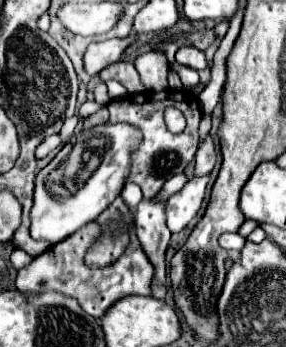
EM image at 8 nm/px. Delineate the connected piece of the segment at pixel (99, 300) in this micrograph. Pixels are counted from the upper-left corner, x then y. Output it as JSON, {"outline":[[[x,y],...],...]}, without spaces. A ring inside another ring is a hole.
{"outline":[[[90,223],[88,227],[82,227],[78,233],[64,239],[62,243],[56,243],[56,245],[48,247],[42,255],[34,257],[30,265],[26,265],[18,271],[16,287],[20,291],[26,291],[26,293],[58,291],[58,293],[70,295],[80,303],[80,307],[88,315],[92,315],[96,319],[100,319],[122,297],[152,295],[150,283],[152,283],[152,277],[154,277],[154,267],[148,261],[146,253],[142,251],[142,247],[140,247],[134,233],[130,235],[130,239],[132,239],[130,247],[126,249],[126,253],[116,263],[112,263],[104,269],[90,269],[90,267],[84,265],[84,253],[94,243],[98,233],[100,233],[100,225]]]}

